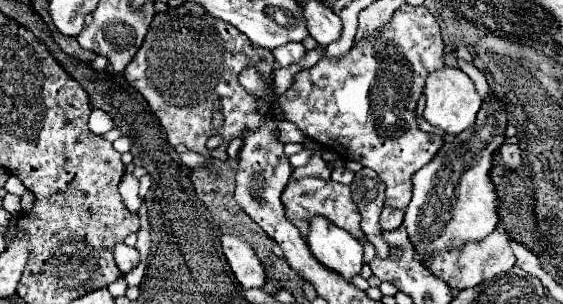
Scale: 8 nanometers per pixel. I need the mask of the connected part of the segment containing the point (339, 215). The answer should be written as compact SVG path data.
M302 177L302 179L290 179L288 185L284 187L284 193L282 193L282 203L284 203L284 213L286 213L286 219L298 227L300 235L306 237L308 233L308 227L310 227L310 219L314 217L324 217L328 219L332 225L336 227L342 227L346 229L352 237L356 237L360 243L364 239L364 233L360 231L360 213L358 213L358 207L354 205L352 197L350 197L350 187L348 185L340 185L332 179L324 181L324 179L318 179L318 177Z

